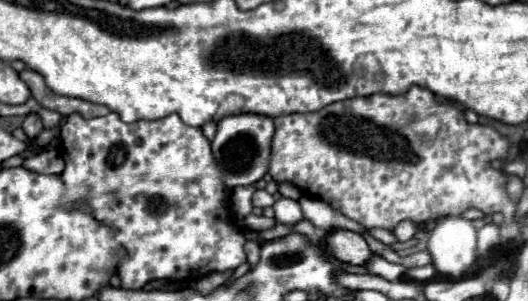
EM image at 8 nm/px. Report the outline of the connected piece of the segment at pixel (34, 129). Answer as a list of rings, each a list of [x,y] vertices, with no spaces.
[[[30,113],[26,119],[24,119],[24,123],[22,123],[22,129],[24,129],[24,133],[30,137],[30,139],[34,139],[34,137],[38,137],[40,133],[42,133],[42,121],[40,121],[40,117],[38,115],[34,115],[34,113]]]

